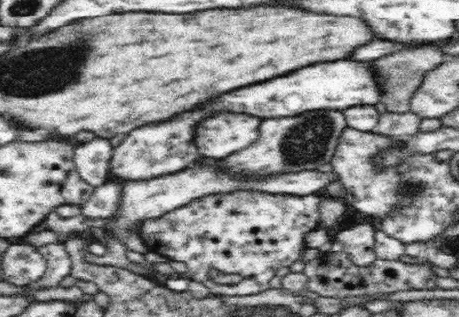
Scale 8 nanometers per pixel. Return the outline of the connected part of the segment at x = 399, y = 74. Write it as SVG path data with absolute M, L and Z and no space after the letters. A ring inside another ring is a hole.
M420 47L420 49L408 49L404 53L400 51L400 53L374 61L378 65L378 75L380 75L381 85L384 87L382 102L387 111L394 114L410 112L412 93L416 91L426 73L443 63L442 59L443 55L437 47Z

